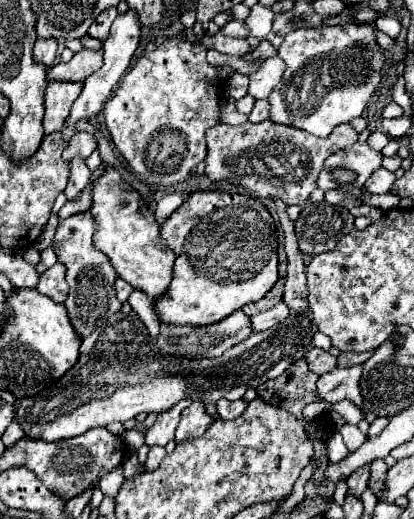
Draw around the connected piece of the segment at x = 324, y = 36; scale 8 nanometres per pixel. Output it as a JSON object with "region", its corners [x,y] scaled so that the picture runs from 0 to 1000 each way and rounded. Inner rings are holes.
{"region":[[[831,44],[696,64],[671,91],[691,137],[671,171],[662,168],[647,187],[652,229],[734,249],[763,264],[792,264],[812,241],[870,225],[903,187],[937,121],[928,94],[908,79],[903,56],[903,44]]]}

